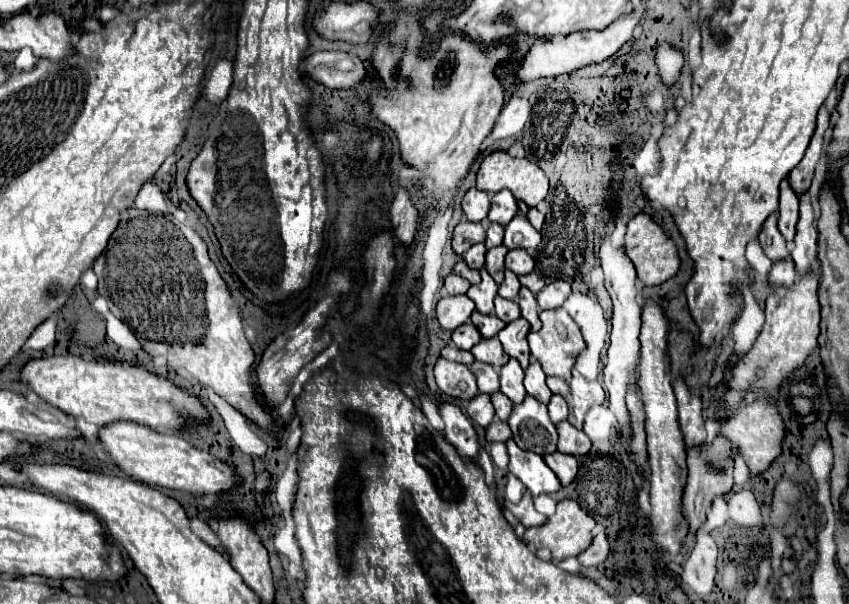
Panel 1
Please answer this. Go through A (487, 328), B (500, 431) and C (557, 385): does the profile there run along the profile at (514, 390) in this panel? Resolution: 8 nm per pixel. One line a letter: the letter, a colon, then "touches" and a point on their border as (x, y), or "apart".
A: apart
B: apart
C: apart

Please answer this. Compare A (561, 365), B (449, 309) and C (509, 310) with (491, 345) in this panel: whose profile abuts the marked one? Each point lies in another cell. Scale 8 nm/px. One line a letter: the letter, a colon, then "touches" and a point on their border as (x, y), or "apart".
A: apart
B: apart
C: apart

